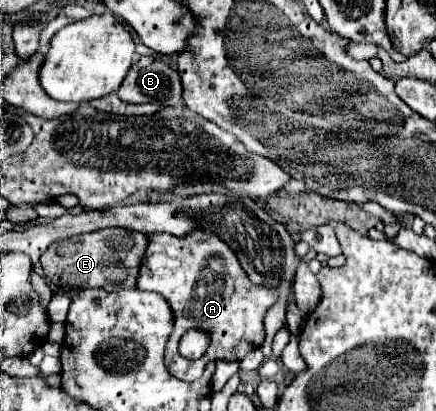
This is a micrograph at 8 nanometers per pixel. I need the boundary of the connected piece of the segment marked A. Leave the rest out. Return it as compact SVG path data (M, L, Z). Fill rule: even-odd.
M194 232L186 240L176 240L174 236L150 236L150 244L146 250L146 258L142 260L142 268L138 274L138 288L146 292L158 292L166 298L174 312L174 332L168 338L164 362L166 368L184 382L194 382L202 376L206 362L210 360L242 360L246 352L258 348L264 342L264 316L268 308L274 304L274 296L266 288L254 288L250 284L246 272L238 264L234 252L216 236L206 232ZM190 328L200 328L210 334L210 346L200 360L188 360L178 352L178 344L184 332Z

